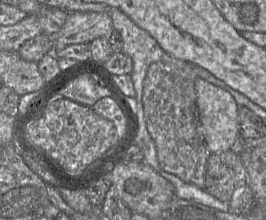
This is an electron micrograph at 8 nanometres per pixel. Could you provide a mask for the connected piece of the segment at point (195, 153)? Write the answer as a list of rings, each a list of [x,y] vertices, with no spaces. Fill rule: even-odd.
[[[164,54],[160,60],[152,63],[143,82],[142,104],[147,130],[153,139],[157,158],[161,168],[176,175],[182,181],[205,189],[205,174],[208,159],[211,155],[199,133],[198,111],[196,106],[195,81],[198,75],[192,63]]]

